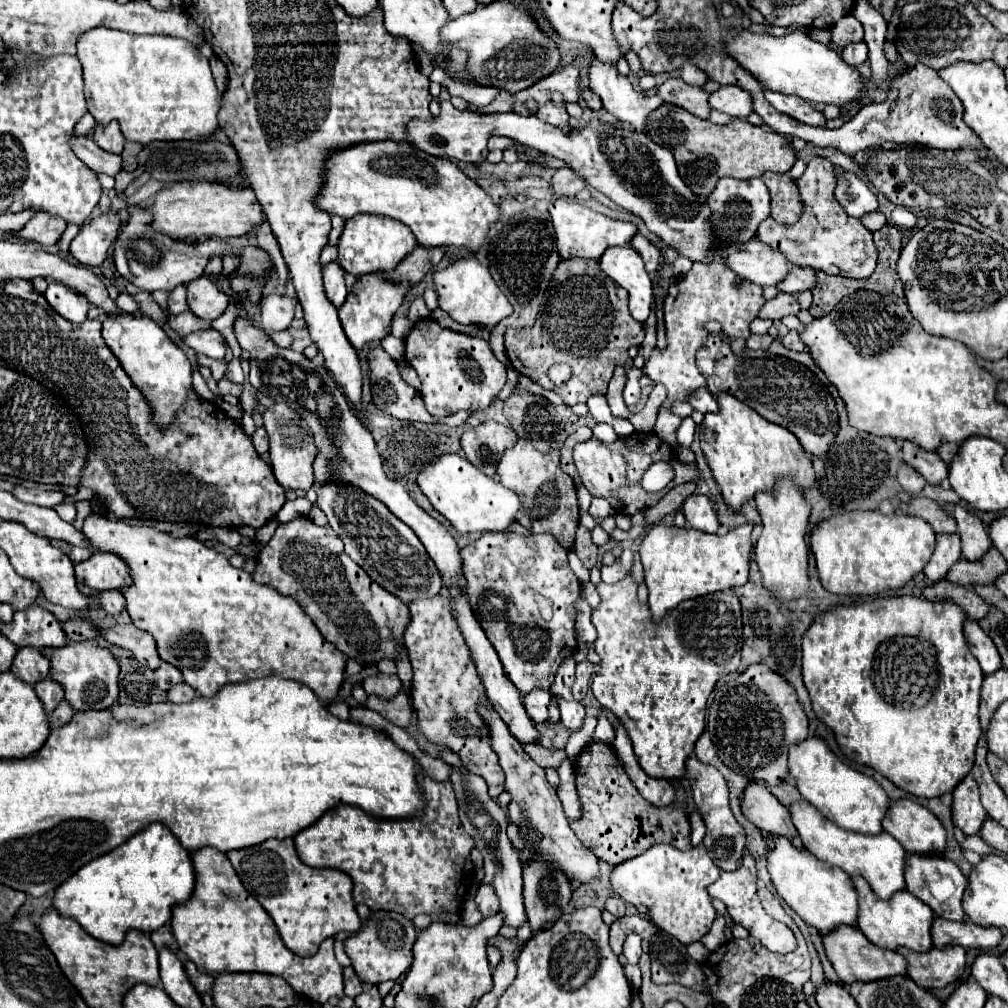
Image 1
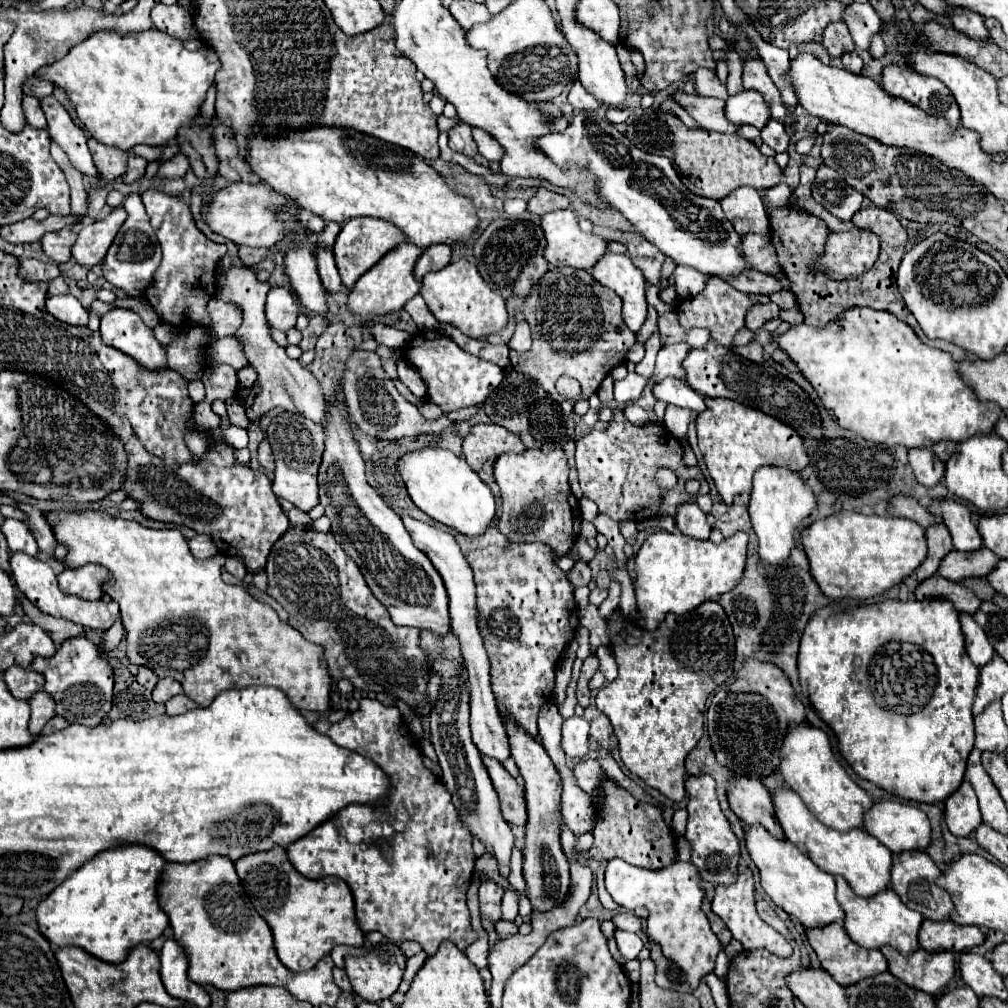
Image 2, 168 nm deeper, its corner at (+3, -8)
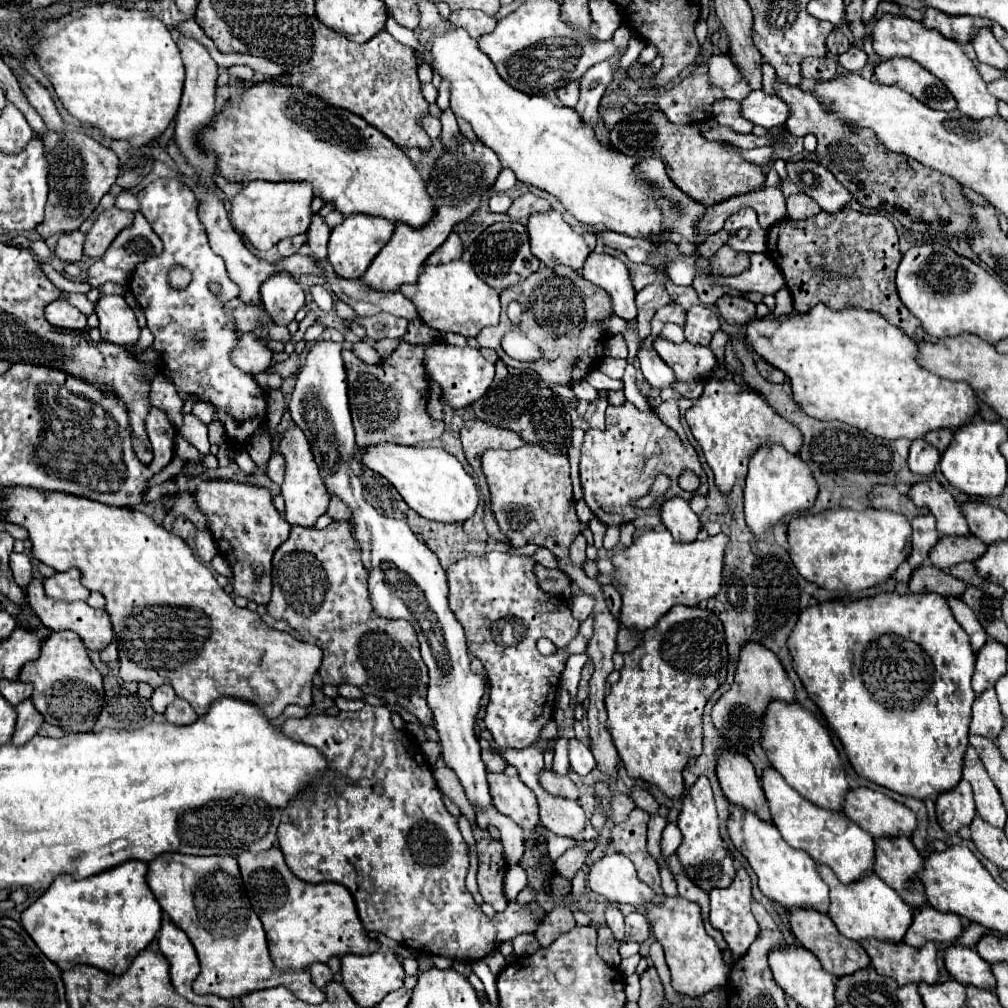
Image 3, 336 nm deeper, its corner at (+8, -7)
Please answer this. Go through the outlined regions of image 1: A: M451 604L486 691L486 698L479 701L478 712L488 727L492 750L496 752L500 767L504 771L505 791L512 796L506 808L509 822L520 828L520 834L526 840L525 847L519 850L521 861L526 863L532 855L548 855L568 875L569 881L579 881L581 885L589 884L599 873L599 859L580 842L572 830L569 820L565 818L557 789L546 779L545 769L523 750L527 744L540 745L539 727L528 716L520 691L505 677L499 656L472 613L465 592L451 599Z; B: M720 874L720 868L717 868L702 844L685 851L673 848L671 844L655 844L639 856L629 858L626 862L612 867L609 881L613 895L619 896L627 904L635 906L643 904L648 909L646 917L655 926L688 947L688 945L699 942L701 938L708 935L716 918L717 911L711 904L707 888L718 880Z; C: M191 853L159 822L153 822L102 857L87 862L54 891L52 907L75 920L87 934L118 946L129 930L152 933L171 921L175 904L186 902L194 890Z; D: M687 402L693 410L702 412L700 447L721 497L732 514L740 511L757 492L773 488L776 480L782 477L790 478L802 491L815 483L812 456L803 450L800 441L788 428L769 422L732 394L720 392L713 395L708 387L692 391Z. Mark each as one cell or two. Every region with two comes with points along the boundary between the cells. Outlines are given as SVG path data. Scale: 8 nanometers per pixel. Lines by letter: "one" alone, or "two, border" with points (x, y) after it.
A: two, border (485, 698), (507, 726), (511, 735), (523, 746)
B: one
C: one
D: two, border (715, 395), (717, 409), (715, 411), (707, 411), (703, 415)

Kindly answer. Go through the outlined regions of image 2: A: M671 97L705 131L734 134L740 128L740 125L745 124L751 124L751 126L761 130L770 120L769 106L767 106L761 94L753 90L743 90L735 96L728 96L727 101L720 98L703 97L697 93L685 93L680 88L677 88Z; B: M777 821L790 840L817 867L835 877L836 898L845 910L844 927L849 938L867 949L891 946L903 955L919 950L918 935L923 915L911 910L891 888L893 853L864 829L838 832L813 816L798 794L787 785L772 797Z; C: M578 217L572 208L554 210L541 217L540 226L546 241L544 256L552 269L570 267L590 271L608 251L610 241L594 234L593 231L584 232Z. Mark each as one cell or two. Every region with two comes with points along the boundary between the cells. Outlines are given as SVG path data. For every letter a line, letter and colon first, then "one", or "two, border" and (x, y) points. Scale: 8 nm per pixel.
A: two, border (726, 101), (723, 109), (724, 115), (730, 121), (739, 125)
B: two, border (834, 876), (836, 874), (840, 875), (862, 897), (870, 897), (887, 887), (889, 888)
C: one

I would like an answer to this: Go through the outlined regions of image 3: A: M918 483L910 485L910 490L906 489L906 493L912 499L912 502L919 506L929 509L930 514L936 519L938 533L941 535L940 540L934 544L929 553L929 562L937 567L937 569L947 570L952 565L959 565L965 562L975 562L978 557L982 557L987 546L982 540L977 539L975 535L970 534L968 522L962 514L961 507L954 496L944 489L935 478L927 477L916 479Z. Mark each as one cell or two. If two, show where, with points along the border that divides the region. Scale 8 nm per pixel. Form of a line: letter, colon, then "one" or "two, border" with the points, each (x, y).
A: two, border (970, 534), (955, 535), (941, 536)

